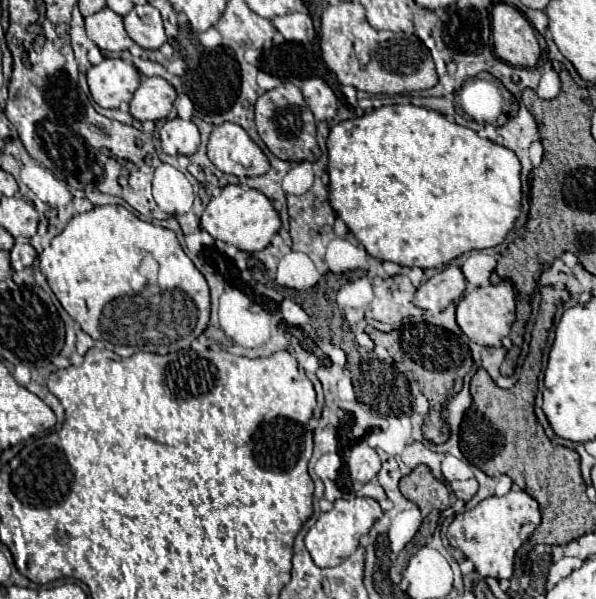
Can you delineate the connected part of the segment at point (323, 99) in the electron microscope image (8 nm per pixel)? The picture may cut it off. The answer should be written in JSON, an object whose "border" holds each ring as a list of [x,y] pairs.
{"border":[[[307,79],[301,87],[301,93],[317,121],[331,121],[337,115],[337,97],[323,79]]]}

